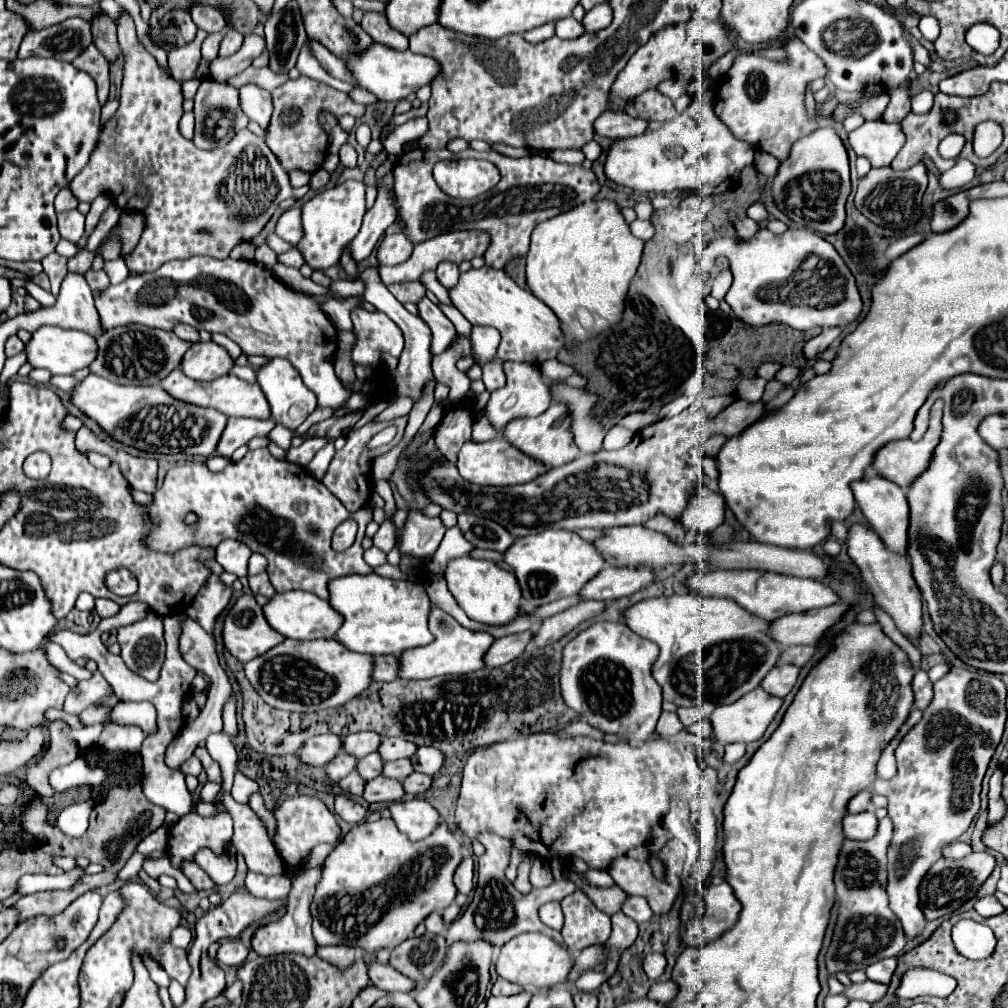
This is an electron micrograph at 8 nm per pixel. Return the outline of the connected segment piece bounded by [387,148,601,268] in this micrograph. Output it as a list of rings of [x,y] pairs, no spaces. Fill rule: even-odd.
[[[413,148],[407,150],[395,164],[395,196],[399,202],[399,218],[403,220],[403,228],[395,222],[387,228],[389,234],[405,234],[409,242],[419,244],[425,242],[433,236],[451,232],[451,230],[463,230],[463,228],[477,228],[477,230],[487,230],[493,236],[493,244],[489,246],[489,250],[485,252],[485,264],[491,268],[503,268],[511,256],[525,256],[529,250],[529,240],[531,240],[531,232],[535,230],[535,226],[539,222],[551,220],[555,216],[559,216],[561,212],[569,212],[575,206],[593,200],[599,194],[601,186],[593,174],[593,170],[583,170],[581,166],[573,166],[573,164],[561,164],[551,160],[549,156],[543,154],[529,154],[523,158],[507,158],[501,156],[493,150],[489,152],[475,152],[475,150],[463,150],[459,154],[451,154],[449,150],[421,150],[421,148]],[[453,158],[481,158],[481,160],[489,160],[493,162],[499,172],[501,172],[501,182],[497,184],[497,188],[493,188],[493,192],[485,192],[483,196],[477,196],[473,200],[453,200],[449,196],[445,196],[435,180],[433,180],[433,166],[439,160],[453,160]]]

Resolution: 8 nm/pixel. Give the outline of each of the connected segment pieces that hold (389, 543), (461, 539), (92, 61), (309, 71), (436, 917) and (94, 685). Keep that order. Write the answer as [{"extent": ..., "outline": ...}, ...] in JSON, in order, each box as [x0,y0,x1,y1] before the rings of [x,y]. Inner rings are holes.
[{"extent":[373,518,395,552],"outline":[[[387,518],[381,524],[381,528],[377,530],[377,534],[373,536],[373,544],[383,552],[389,552],[395,546],[395,526]]]},{"extent":[429,526,474,571],"outline":[[[454,526],[446,530],[443,540],[435,554],[429,560],[429,567],[434,571],[441,571],[447,567],[451,559],[466,555],[474,546],[468,542],[458,526]]]},{"extent":[73,46,109,104],"outline":[[[89,46],[81,56],[77,56],[77,60],[73,60],[73,66],[83,72],[89,72],[93,76],[93,80],[97,82],[99,102],[105,104],[107,94],[109,94],[109,62],[107,62],[107,58],[95,46]]]},{"extent":[297,46,355,94],"outline":[[[303,46],[301,54],[299,54],[297,70],[299,70],[303,76],[309,76],[309,78],[313,78],[313,80],[317,80],[317,82],[323,82],[323,84],[327,84],[327,86],[331,86],[331,88],[335,88],[335,90],[345,92],[345,94],[349,94],[349,92],[355,88],[355,86],[349,84],[349,82],[343,82],[343,80],[337,80],[337,78],[329,76],[329,74],[317,64],[317,60],[309,54],[307,46]]]},{"extent":[425,912,445,934],"outline":[[[431,912],[431,914],[425,918],[425,926],[427,926],[427,930],[433,932],[433,934],[441,934],[441,932],[445,930],[445,924],[443,924],[439,912]]]},{"extent":[63,672,111,716],"outline":[[[95,672],[91,680],[83,680],[83,682],[77,682],[75,688],[71,688],[69,696],[65,698],[65,704],[63,704],[63,712],[71,714],[71,716],[77,716],[81,714],[87,706],[91,706],[93,702],[97,702],[101,696],[109,694],[111,688],[109,684],[105,682],[105,678]]]}]

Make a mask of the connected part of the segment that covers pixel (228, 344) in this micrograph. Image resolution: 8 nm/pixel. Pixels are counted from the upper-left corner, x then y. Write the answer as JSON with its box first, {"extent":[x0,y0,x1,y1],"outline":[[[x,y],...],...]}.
{"extent":[213,334,243,360],"outline":[[[213,334],[213,342],[217,342],[219,346],[223,346],[223,348],[229,352],[229,356],[231,356],[233,360],[237,360],[237,358],[243,354],[243,350],[239,348],[239,344],[235,344],[233,340],[225,338],[225,334]]]}

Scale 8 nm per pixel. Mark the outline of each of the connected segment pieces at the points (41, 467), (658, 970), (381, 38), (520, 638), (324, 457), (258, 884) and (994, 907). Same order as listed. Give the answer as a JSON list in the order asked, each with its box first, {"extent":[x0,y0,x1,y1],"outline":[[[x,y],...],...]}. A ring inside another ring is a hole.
[{"extent":[23,452,51,479],"outline":[[[35,452],[23,464],[25,475],[32,479],[45,479],[51,470],[51,458],[45,452]]]},{"extent":[643,952,667,980],"outline":[[[651,952],[651,954],[647,954],[643,958],[643,970],[649,976],[649,980],[657,980],[663,974],[665,964],[667,964],[665,962],[665,956],[659,954],[659,952]]]},{"extent":[361,12,407,52],"outline":[[[367,12],[363,14],[363,22],[361,22],[363,30],[379,44],[385,44],[397,52],[405,52],[407,50],[407,38],[401,36],[399,32],[393,32],[393,28],[389,28],[387,20],[383,14],[373,14],[373,12]]]},{"extent":[483,632,533,668],"outline":[[[519,632],[519,634],[511,634],[511,636],[503,636],[497,638],[489,650],[483,656],[483,664],[485,668],[497,668],[497,666],[505,666],[507,662],[515,660],[517,656],[521,656],[531,640],[533,632]]]},{"extent":[307,436,335,480],"outline":[[[325,436],[325,440],[327,440],[327,444],[313,456],[313,460],[307,464],[307,470],[311,472],[311,474],[315,474],[315,478],[317,480],[321,480],[323,478],[323,474],[325,474],[325,468],[329,466],[329,462],[331,462],[331,458],[333,458],[333,454],[335,454],[335,448],[333,448],[333,442],[335,442],[335,438],[331,438],[331,436]]]},{"extent":[245,872,291,900],"outline":[[[247,872],[245,886],[255,898],[277,900],[277,898],[283,898],[289,894],[291,880],[287,876],[263,876],[263,874],[255,874],[255,872]]]},{"extent":[975,896,1005,918],"outline":[[[985,896],[985,898],[977,900],[975,910],[977,910],[983,918],[991,918],[991,916],[1001,914],[1005,908],[999,904],[999,900],[995,900],[995,896]]]}]

